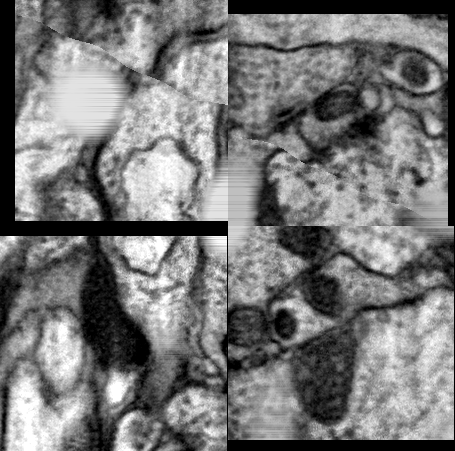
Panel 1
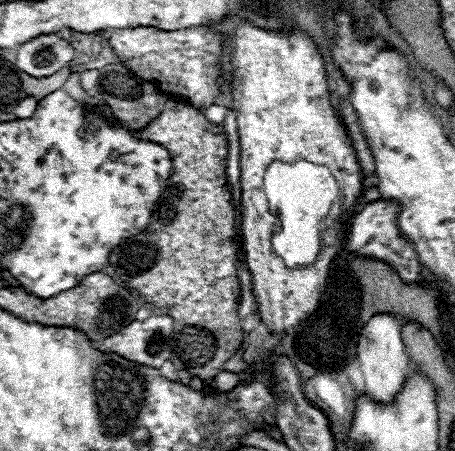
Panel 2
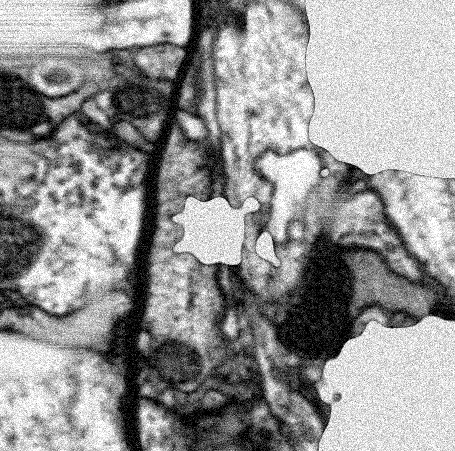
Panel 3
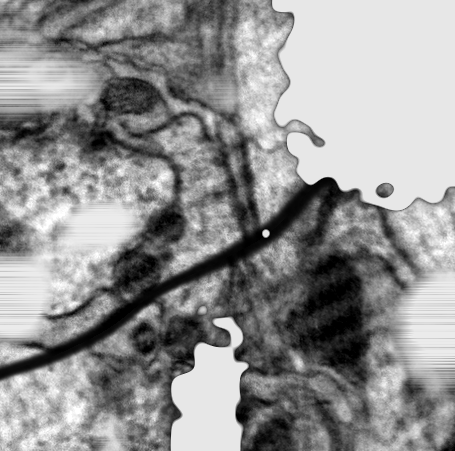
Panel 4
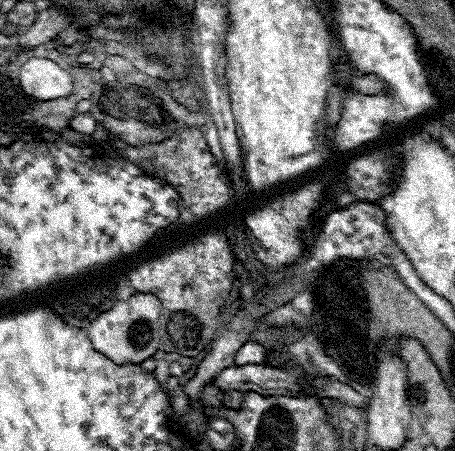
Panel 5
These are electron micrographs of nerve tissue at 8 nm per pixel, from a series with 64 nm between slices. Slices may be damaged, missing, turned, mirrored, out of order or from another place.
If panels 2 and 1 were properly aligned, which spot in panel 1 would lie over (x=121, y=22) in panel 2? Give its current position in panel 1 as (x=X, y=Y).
(x=337, y=42)

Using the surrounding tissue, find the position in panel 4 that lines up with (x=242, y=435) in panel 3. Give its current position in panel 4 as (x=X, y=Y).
(x=248, y=409)

